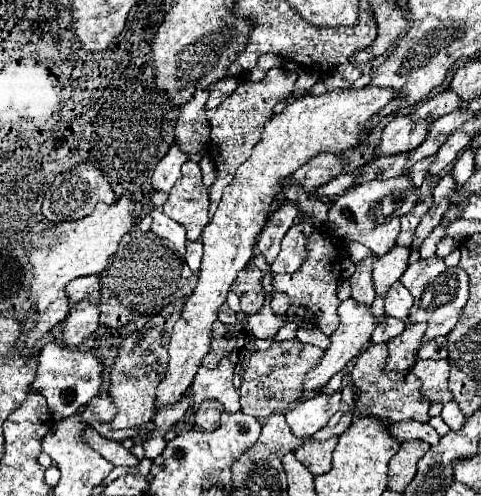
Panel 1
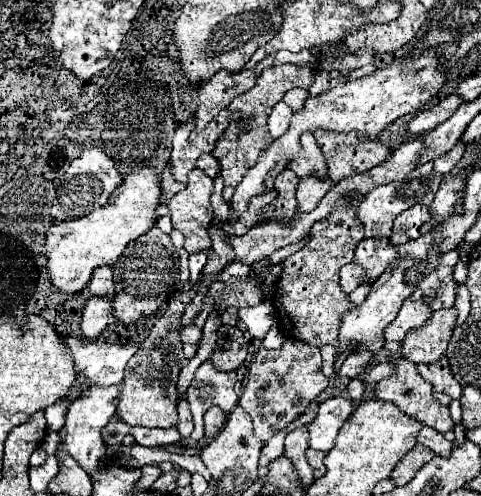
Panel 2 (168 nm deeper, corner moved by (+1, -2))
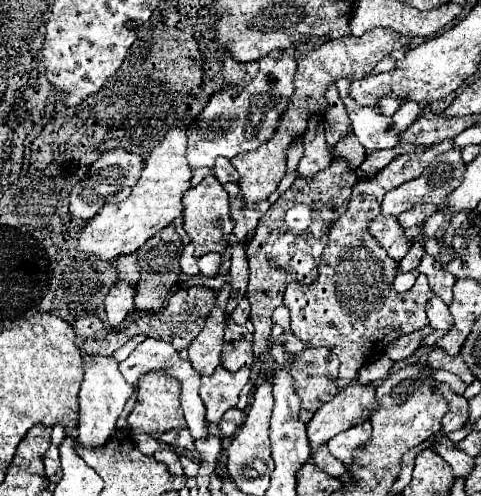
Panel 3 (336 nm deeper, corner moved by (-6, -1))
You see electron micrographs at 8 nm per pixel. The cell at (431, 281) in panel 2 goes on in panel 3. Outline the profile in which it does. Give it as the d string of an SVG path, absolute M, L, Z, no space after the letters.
M424 255L420 265L418 265L418 271L424 273L428 277L428 285L430 289L434 291L434 295L438 295L444 303L452 303L452 287L456 283L456 279L442 267L436 265L436 261L432 259L432 255Z

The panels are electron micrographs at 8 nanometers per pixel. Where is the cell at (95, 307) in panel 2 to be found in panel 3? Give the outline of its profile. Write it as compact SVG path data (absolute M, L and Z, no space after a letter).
M122 281L116 283L104 301L108 325L118 325L132 309L134 309L134 287Z

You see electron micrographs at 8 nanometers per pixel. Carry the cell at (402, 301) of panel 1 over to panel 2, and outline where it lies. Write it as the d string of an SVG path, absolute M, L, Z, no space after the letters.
M415 290L413 296L409 296L401 306L401 312L393 320L393 324L385 328L385 340L403 340L409 330L421 328L431 318L431 314L433 310L423 302L421 290Z

